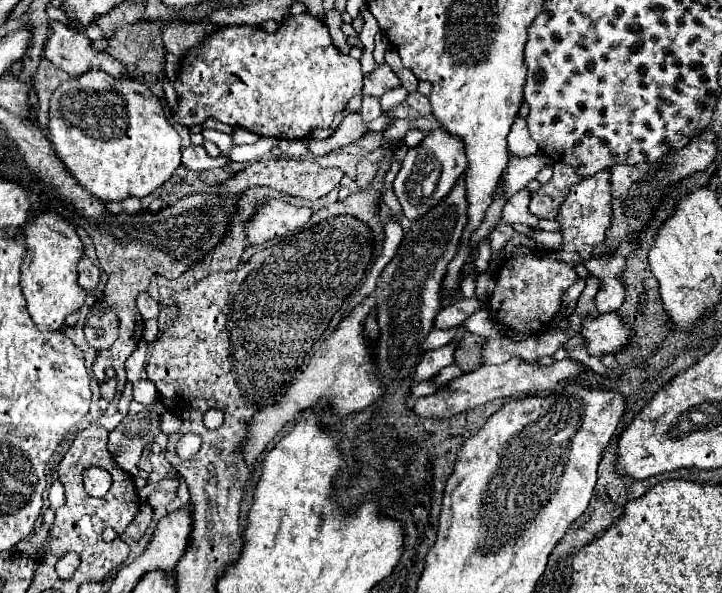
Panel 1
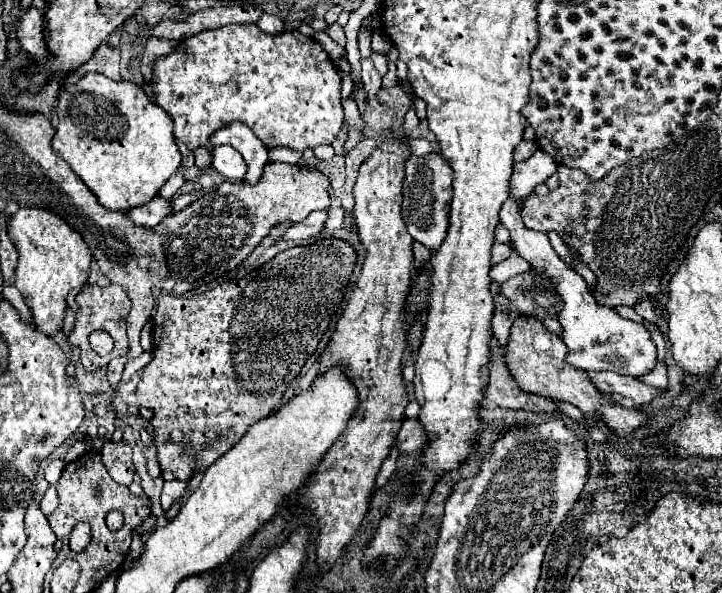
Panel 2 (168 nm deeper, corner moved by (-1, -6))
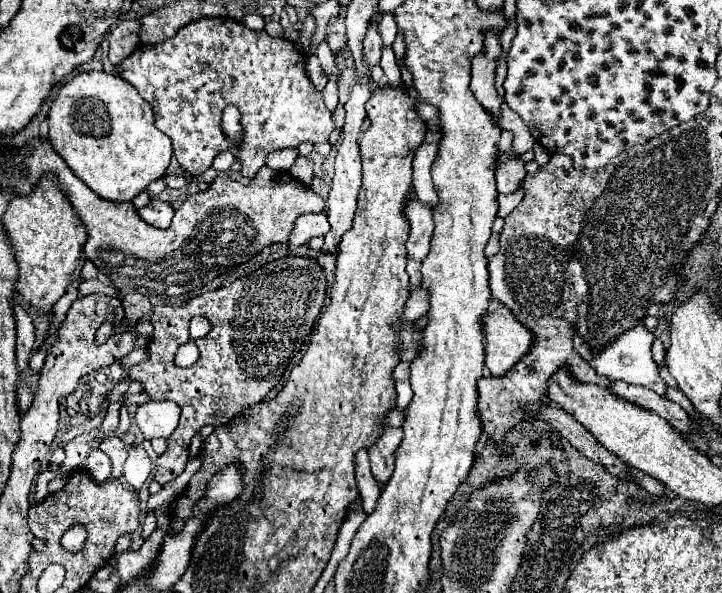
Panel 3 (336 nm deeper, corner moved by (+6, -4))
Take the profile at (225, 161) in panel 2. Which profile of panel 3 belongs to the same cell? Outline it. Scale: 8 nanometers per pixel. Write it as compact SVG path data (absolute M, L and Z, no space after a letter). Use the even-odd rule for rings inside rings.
M224 150L224 152L220 152L216 158L214 158L214 170L218 170L218 172L226 172L226 170L230 170L230 166L236 162L236 156L230 152L230 150Z

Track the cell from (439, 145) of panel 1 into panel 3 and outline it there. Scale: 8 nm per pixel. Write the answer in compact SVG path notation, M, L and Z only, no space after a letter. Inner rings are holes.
M410 194L404 204L404 218L410 224L410 236L406 242L408 256L414 260L424 260L430 252L430 238L434 232L432 208L422 204L416 194Z

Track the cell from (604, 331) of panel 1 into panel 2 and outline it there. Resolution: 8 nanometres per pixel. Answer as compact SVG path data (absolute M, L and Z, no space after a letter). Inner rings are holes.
M509 196L499 212L501 224L509 228L511 240L515 244L515 250L519 256L523 256L531 266L535 266L539 272L545 272L559 288L559 294L563 296L565 306L559 312L559 322L563 326L563 342L569 348L567 362L575 368L587 370L587 372L615 372L623 376L633 376L641 378L651 372L657 364L657 348L655 342L651 340L651 332L643 324L635 324L627 318L621 318L613 308L603 308L597 306L595 298L587 290L587 282L583 276L573 272L565 262L559 260L555 250L551 248L549 238L543 232L533 232L527 230L521 216L519 216L519 206L513 196Z

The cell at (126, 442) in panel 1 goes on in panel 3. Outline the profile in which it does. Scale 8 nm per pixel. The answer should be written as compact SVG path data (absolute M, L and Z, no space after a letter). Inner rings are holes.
M92 450L90 456L86 458L86 462L82 464L82 468L96 480L96 482L104 482L110 478L112 474L112 462L108 458L108 454L104 454L102 450Z

